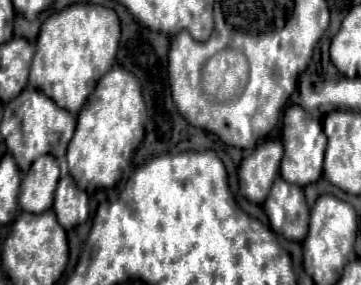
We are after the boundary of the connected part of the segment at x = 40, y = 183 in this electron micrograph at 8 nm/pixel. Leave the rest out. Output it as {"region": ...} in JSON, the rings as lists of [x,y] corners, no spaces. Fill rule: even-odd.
{"region":[[[46,154],[30,166],[28,174],[22,180],[22,190],[20,190],[20,208],[26,212],[40,214],[42,210],[52,208],[54,200],[54,186],[58,184],[60,178],[60,164],[58,158],[52,154]]]}

